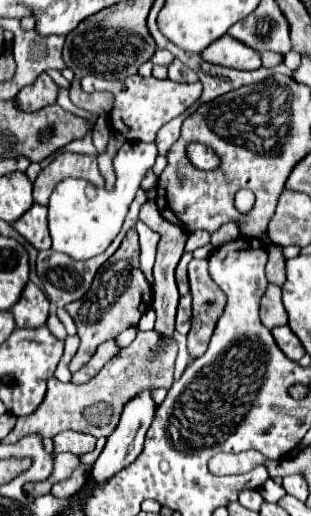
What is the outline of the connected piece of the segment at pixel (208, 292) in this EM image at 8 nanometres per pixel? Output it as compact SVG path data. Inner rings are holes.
M193 259L189 263L189 283L193 297L193 327L187 335L187 349L191 359L207 351L215 325L225 309L225 293L215 285L207 271L207 259Z

